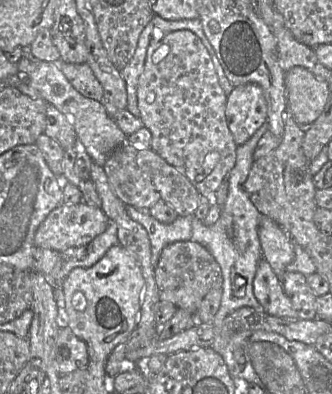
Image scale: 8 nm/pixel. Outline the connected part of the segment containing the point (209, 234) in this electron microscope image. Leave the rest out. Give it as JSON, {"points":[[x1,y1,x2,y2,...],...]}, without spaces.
{"points":[[267,121,253,134,253,136,246,141,245,143,238,145,236,148,236,162,232,170,230,171,226,181,228,184,227,198,224,205,221,207,221,215,218,221,211,225,207,226,203,221,197,219,194,216,192,221,192,242,197,242,204,247,206,247,209,252,213,255,217,263,220,265,222,276,223,276,223,285,222,289,222,298,224,300,224,294,228,291,229,285,229,271,235,272,238,276,241,276,246,279,245,292,247,289,247,283,253,283,253,275,256,274,258,264,262,259,261,244,259,239,259,223,262,215,259,213,257,208,251,202,247,192,244,189,244,183,247,179,251,166,254,162,253,153,256,148,256,145,259,139,262,137,265,132,268,130]]}

